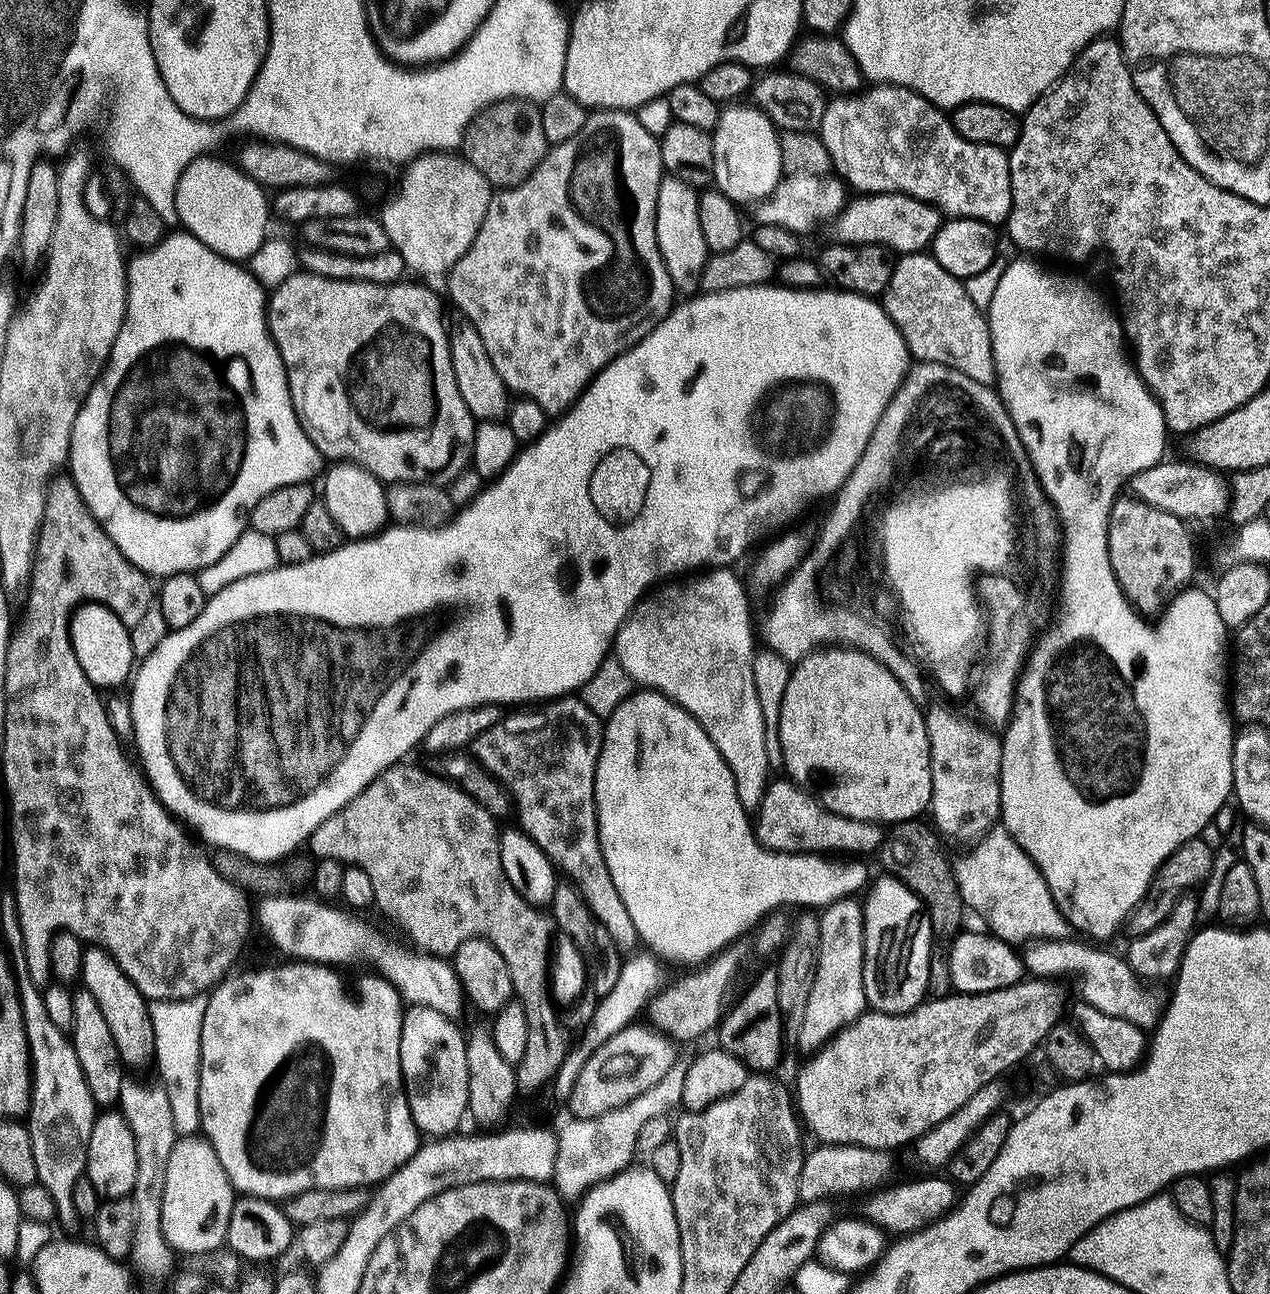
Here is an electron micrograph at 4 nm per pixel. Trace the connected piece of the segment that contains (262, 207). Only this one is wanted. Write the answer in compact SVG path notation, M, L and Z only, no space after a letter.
M205 154L182 174L178 180L176 213L183 231L198 238L198 242L214 250L214 254L227 260L248 262L269 243L270 196L235 163L227 164L216 158L215 155Z

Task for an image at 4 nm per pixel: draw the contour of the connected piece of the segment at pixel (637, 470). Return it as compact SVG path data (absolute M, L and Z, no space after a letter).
M765 286L697 295L695 298L689 299L692 300L689 304L682 305L683 303L681 303L673 310L637 348L631 348L624 356L618 357L614 363L609 364L593 380L592 385L586 389L579 402L569 412L559 417L544 436L536 440L535 444L527 445L517 456L516 461L503 472L499 480L489 483L474 503L461 507L452 517L450 524L439 528L389 526L383 532L367 540L345 543L344 547L339 548L337 552L317 554L312 557L310 562L306 562L302 566L294 566L293 568L281 566L272 572L258 574L254 578L246 578L242 582L234 582L234 586L226 586L226 590L222 590L222 594L211 597L207 606L204 607L204 613L198 618L198 622L186 626L186 630L169 631L168 637L145 658L144 665L142 665L142 660L135 673L134 683L131 685L133 688L130 703L134 741L136 740L137 746L140 747L141 758L148 764L157 764L160 767L160 776L164 779L164 796L162 792L164 807L172 813L177 821L187 825L205 845L212 844L213 849L225 848L236 851L260 864L287 861L293 855L291 852L296 852L300 847L304 848L309 843L311 836L318 830L318 826L322 826L322 822L326 822L331 816L342 811L355 796L362 794L362 790L369 788L385 770L407 761L408 755L415 748L421 747L422 741L428 737L430 730L434 730L434 726L438 726L438 722L442 722L442 718L462 710L484 708L488 704L532 706L537 702L551 702L579 693L586 686L586 682L590 682L590 678L594 678L594 674L598 674L602 662L609 659L616 643L616 635L620 632L620 627L628 620L628 615L653 589L673 578L684 578L689 574L699 573L701 570L727 569L732 566L735 560L742 559L751 550L752 543L762 539L768 531L779 533L781 530L787 529L791 525L788 523L798 519L811 504L816 504L819 500L826 499L827 496L828 499L835 497L850 478L850 474L854 474L858 462L862 462L862 454L866 454L866 446L870 446L870 438L874 438L874 430L878 430L878 422L882 422L890 402L894 402L898 390L907 380L910 371L910 363L908 364L910 353L898 326L894 326L894 322L888 317L883 303L867 296L855 296L852 292L843 290L824 291L797 291L794 288L783 286Z

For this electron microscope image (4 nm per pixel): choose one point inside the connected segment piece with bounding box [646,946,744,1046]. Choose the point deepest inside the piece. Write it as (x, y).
(694, 1006)

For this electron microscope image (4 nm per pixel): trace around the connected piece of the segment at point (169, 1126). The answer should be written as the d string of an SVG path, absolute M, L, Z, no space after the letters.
M130 1078L123 1084L118 1108L131 1129L138 1164L135 1188L130 1197L138 1214L130 1264L138 1276L140 1274L146 1278L166 1278L170 1275L170 1278L175 1273L178 1258L166 1242L165 1232L162 1230L162 1199L165 1198L170 1154L173 1153L178 1137L169 1096L162 1086L146 1086Z

